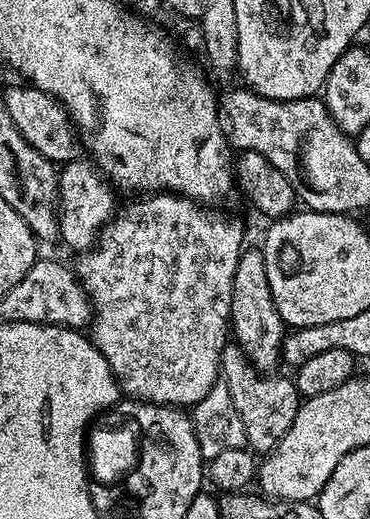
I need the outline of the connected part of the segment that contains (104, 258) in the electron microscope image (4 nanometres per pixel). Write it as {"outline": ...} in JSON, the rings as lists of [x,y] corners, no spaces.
{"outline":[[[155,193],[150,197],[143,197],[140,199],[143,199],[140,203],[131,203],[124,209],[124,211],[122,208],[122,210],[112,218],[110,223],[103,226],[102,231],[99,232],[98,239],[95,240],[95,245],[78,256],[79,267],[77,266],[77,274],[79,276],[79,280],[83,282],[83,288],[87,291],[87,296],[91,298],[91,309],[93,312],[89,324],[89,338],[91,342],[94,343],[95,348],[101,353],[101,357],[105,357],[105,361],[109,365],[109,369],[113,373],[113,377],[119,383],[120,392],[122,392],[124,396],[132,395],[133,398],[139,399],[138,401],[142,401],[143,403],[158,403],[161,407],[191,409],[196,403],[201,401],[201,399],[205,397],[211,389],[213,389],[215,383],[220,382],[221,379],[221,368],[219,362],[223,356],[224,347],[228,346],[229,343],[231,298],[233,297],[233,273],[237,273],[237,261],[239,260],[239,256],[242,255],[245,250],[245,244],[243,244],[243,223],[239,219],[233,219],[227,215],[222,215],[219,211],[215,211],[219,209],[208,209],[206,206],[196,203],[194,199],[185,199],[183,196],[174,193]]]}

